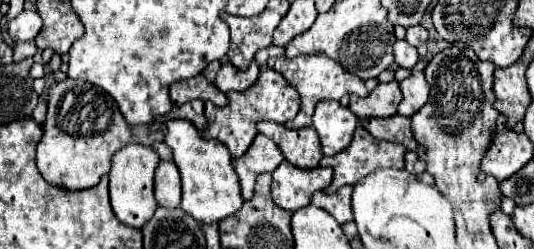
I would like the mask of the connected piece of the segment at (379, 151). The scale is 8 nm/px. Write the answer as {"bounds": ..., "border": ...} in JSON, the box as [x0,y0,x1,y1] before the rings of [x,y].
{"bounds":[321,126,405,194],"border":[[[357,126],[355,130],[355,136],[351,140],[351,144],[335,154],[335,156],[329,156],[329,158],[321,158],[321,166],[331,166],[335,170],[333,174],[333,182],[325,188],[327,194],[335,194],[341,186],[349,184],[357,184],[363,176],[379,170],[379,168],[403,168],[405,162],[403,162],[403,156],[405,156],[405,148],[401,144],[391,144],[391,142],[383,142],[383,140],[375,140],[363,126]]]}

